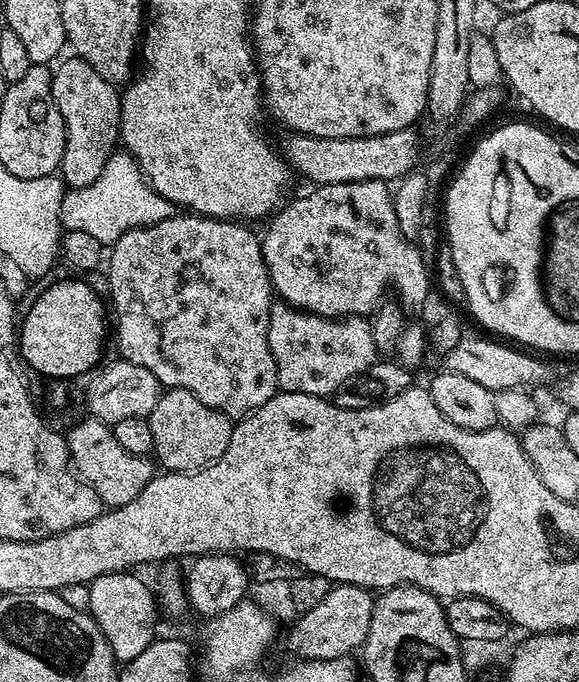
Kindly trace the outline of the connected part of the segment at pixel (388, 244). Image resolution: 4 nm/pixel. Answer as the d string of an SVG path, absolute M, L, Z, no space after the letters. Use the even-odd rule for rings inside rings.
M382 180L321 184L297 200L289 199L267 221L268 233L263 233L264 261L272 291L291 308L301 308L316 316L343 318L367 317L375 313L385 299L388 284L396 287L394 293L405 313L416 312L428 300L430 268L424 265L424 256L412 245L413 241L402 234L396 217L396 205L389 185Z

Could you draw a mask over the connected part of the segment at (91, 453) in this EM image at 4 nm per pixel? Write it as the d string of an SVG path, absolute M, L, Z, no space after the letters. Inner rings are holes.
M85 418L67 429L66 439L73 472L96 491L101 505L108 508L122 506L130 502L130 498L138 498L138 494L142 494L142 490L152 481L153 461L146 456L129 454L123 449L118 438L114 438L111 424Z

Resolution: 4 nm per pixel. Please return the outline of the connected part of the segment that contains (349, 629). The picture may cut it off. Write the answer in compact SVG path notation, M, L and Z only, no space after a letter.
M338 584L330 594L314 606L314 610L299 613L292 629L284 636L284 648L296 660L343 660L352 651L363 649L364 639L370 630L374 596L369 589L353 584Z

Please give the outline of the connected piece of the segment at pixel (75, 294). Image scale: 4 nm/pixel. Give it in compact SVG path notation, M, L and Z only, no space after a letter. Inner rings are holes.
M76 279L80 280L60 280L57 284L50 285L29 306L25 316L23 313L22 323L18 328L18 352L23 363L25 360L34 371L41 372L42 375L52 380L67 380L70 376L83 377L84 372L90 371L91 373L101 363L100 351L104 348L104 308L106 312L106 304L105 301L104 304L100 301L99 294L84 281L87 279Z

